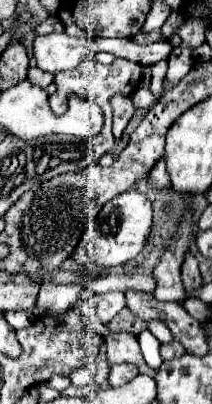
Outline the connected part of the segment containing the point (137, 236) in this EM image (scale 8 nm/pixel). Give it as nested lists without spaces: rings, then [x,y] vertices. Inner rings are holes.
[[[135,190],[119,194],[117,198],[113,198],[103,206],[103,210],[99,212],[99,218],[95,218],[95,224],[85,228],[79,244],[71,254],[71,260],[79,266],[97,264],[103,268],[113,268],[129,262],[145,246],[145,240],[151,230],[151,216],[153,216],[153,208],[145,194]]]

